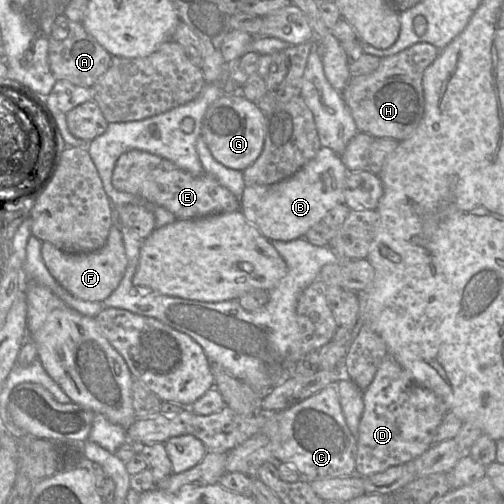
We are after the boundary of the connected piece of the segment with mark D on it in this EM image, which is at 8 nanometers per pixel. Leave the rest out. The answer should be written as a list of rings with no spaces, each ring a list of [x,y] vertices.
[[[386,354],[371,384],[363,391],[364,409],[359,422],[355,474],[367,477],[398,466],[426,452],[432,445],[447,409],[431,390],[418,384]]]

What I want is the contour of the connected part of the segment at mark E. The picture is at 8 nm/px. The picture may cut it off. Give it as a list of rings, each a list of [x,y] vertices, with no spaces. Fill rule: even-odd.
[[[141,150],[127,151],[118,158],[112,174],[112,184],[118,191],[141,196],[167,209],[176,219],[200,218],[241,208],[234,194],[211,175],[204,173],[194,176],[165,158]]]

